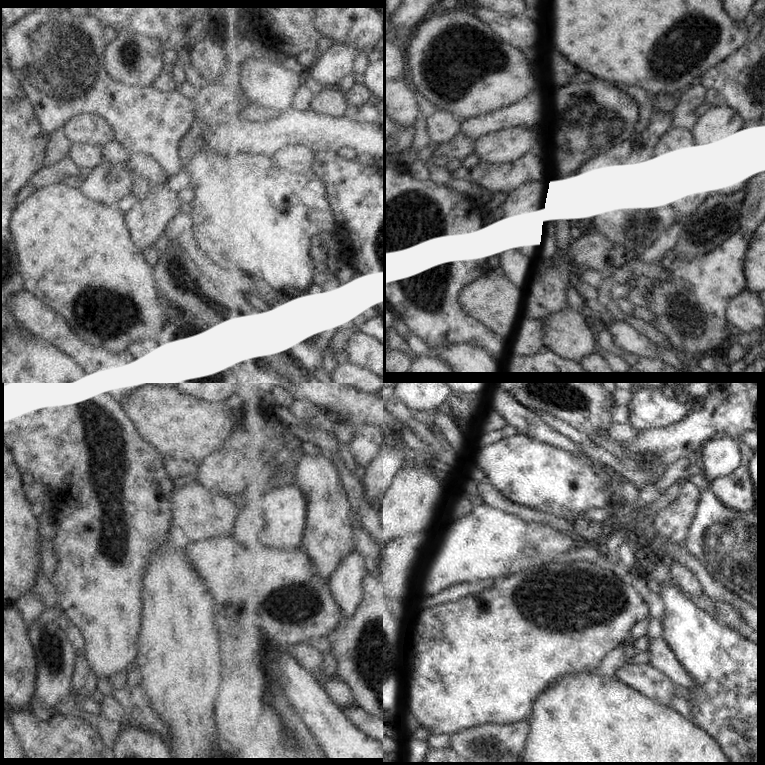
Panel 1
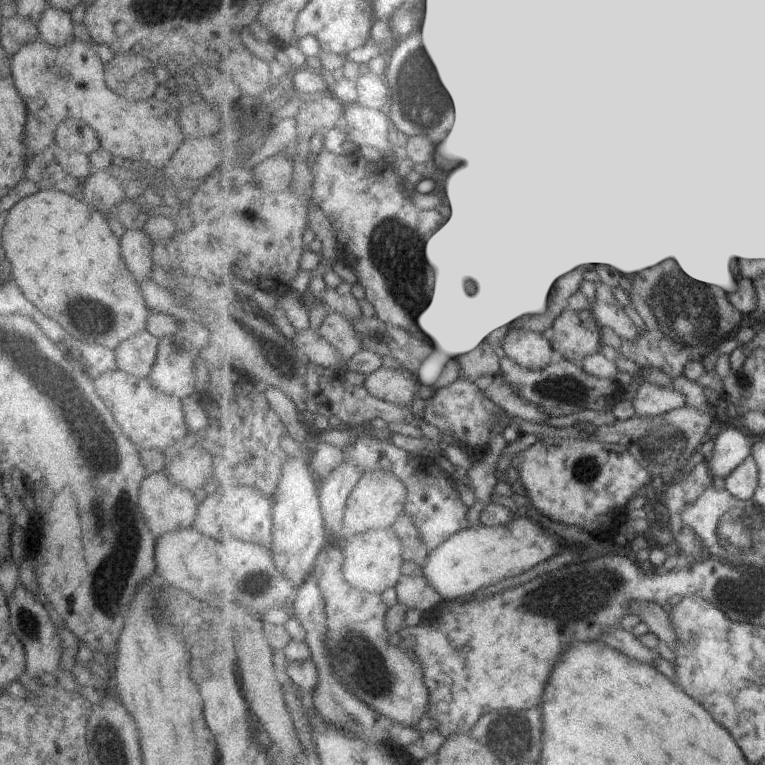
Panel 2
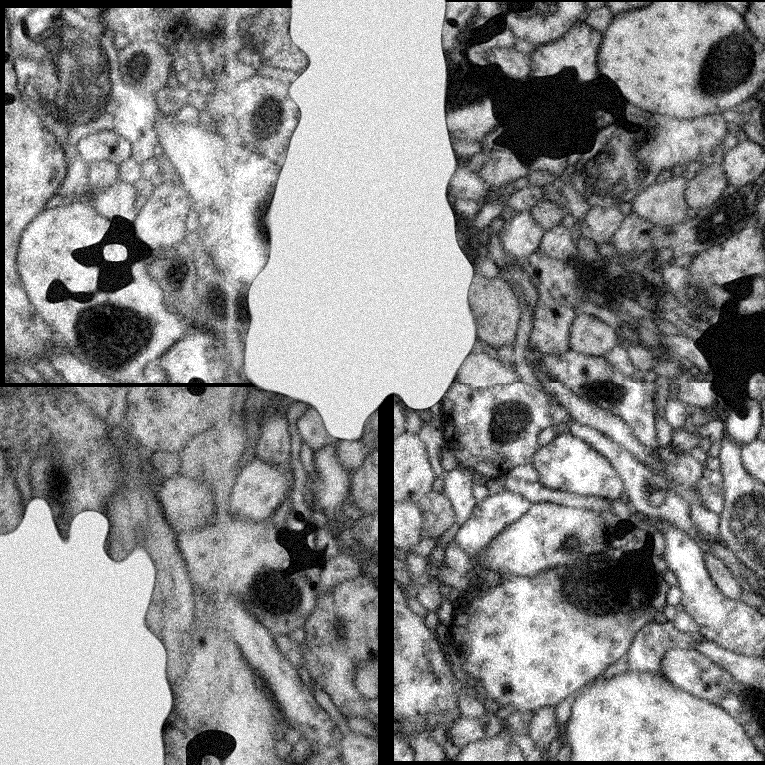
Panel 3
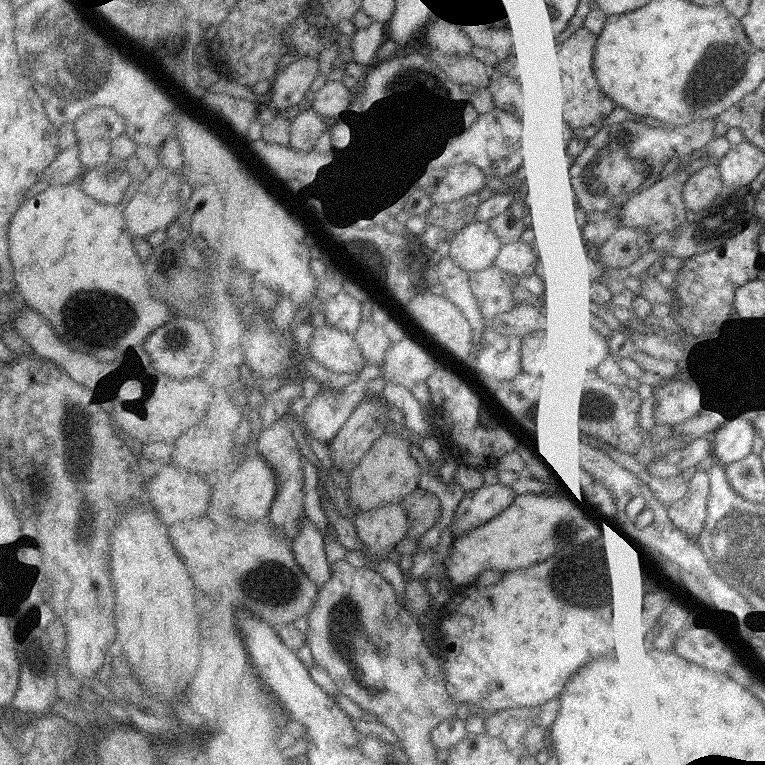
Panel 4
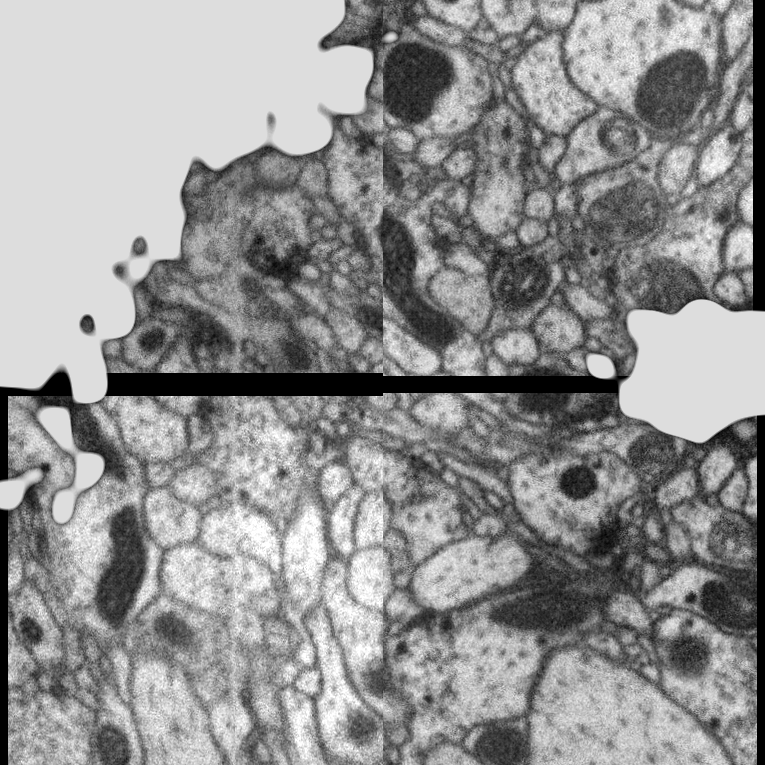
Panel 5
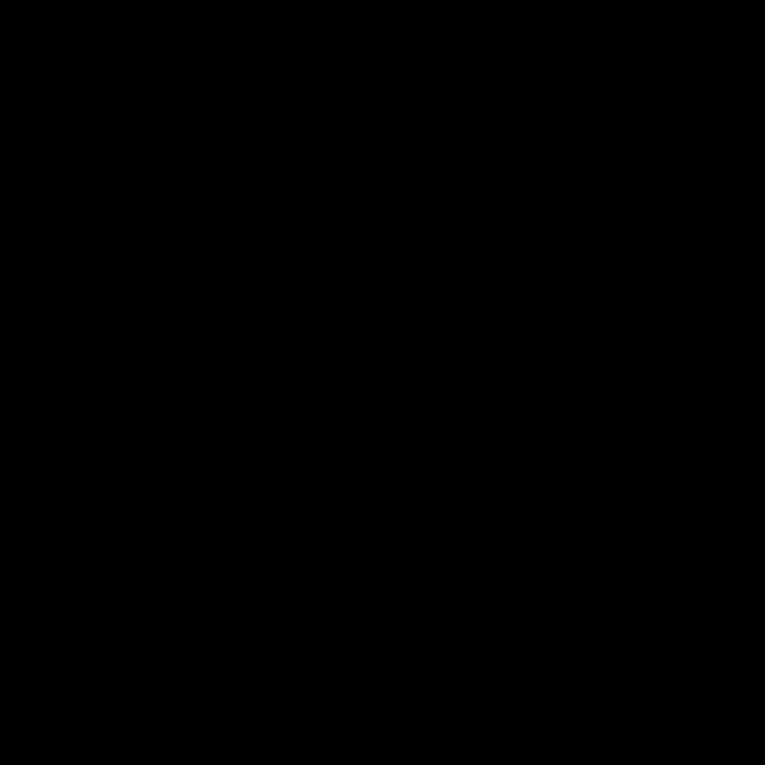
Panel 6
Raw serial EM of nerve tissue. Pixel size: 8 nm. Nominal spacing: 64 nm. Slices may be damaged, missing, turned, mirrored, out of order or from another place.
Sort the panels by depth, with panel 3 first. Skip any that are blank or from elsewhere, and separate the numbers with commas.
3, 4, 1, 2, 5

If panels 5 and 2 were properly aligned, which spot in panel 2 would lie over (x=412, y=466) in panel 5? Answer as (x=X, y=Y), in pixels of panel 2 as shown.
(x=421, y=456)

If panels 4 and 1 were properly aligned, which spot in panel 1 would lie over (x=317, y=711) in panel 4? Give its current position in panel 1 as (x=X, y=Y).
(x=342, y=735)

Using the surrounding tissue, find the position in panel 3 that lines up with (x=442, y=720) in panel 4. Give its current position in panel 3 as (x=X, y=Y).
(x=451, y=721)

